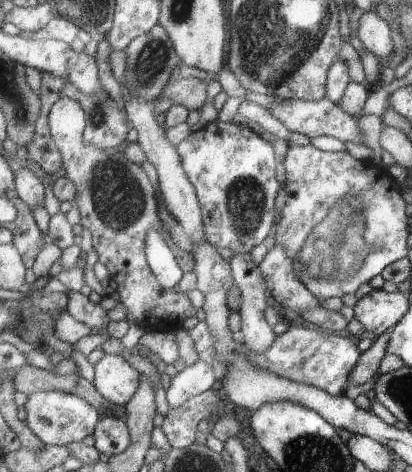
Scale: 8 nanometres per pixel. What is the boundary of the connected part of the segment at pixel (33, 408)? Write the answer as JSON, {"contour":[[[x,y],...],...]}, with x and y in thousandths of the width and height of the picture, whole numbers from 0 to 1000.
{"contour":[[[97,828],[66,839],[58,858],[66,881],[61,896],[107,943],[167,943],[197,936],[226,919],[245,881],[199,841],[150,828]]]}

